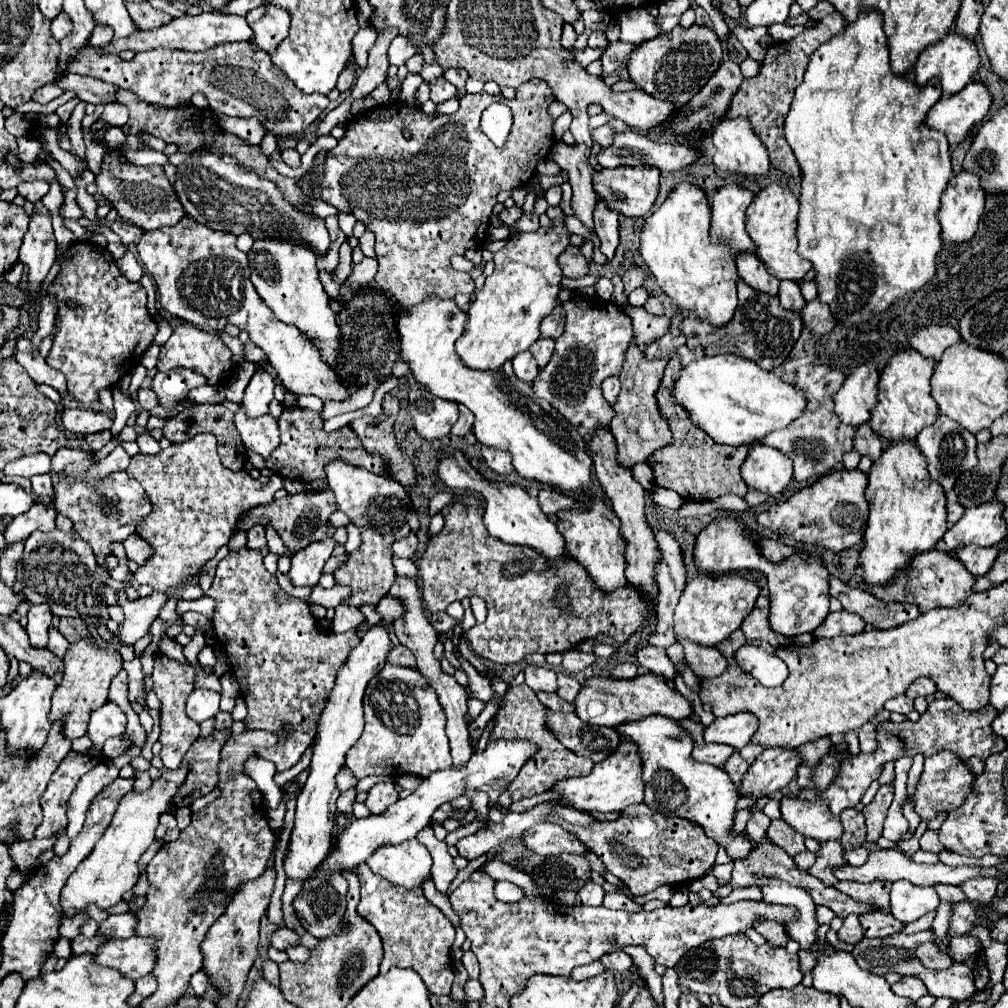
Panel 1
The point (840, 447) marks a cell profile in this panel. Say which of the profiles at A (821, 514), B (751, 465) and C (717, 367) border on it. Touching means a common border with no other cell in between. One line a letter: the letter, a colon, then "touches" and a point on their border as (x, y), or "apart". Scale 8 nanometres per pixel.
A: touches (819, 478)
B: touches (789, 457)
C: touches (792, 419)

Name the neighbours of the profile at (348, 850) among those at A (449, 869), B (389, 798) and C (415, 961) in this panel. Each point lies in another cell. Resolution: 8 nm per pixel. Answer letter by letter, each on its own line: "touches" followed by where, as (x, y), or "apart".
A: touches (421, 830)
B: touches (387, 809)
C: touches (357, 864)

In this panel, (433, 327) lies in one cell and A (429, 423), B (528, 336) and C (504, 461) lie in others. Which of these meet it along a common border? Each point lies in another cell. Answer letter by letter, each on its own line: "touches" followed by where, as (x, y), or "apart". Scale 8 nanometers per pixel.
A: touches (437, 395)
B: touches (459, 354)
C: touches (503, 449)

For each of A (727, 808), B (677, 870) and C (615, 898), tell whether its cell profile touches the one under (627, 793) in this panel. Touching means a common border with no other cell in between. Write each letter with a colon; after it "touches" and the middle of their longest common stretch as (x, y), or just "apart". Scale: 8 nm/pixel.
A: touches (641, 761)
B: touches (631, 805)
C: apart

